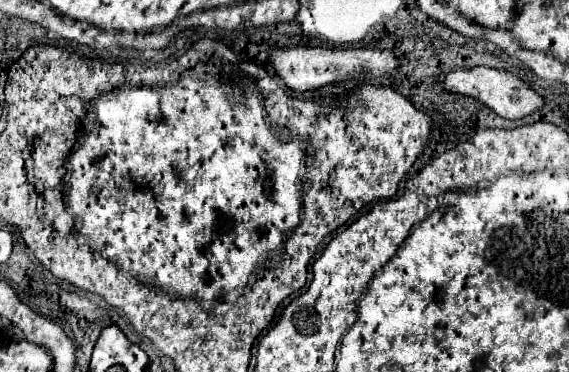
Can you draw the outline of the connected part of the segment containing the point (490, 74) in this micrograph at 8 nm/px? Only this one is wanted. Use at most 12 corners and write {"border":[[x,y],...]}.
{"border":[[496,68],[446,74],[444,88],[478,98],[498,116],[524,118],[544,98]]}

